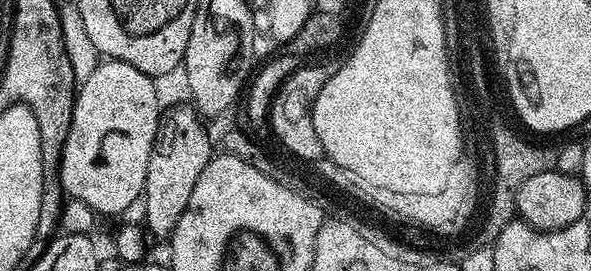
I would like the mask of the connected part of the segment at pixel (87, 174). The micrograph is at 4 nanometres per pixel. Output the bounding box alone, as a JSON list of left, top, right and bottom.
[62,60,160,215]

